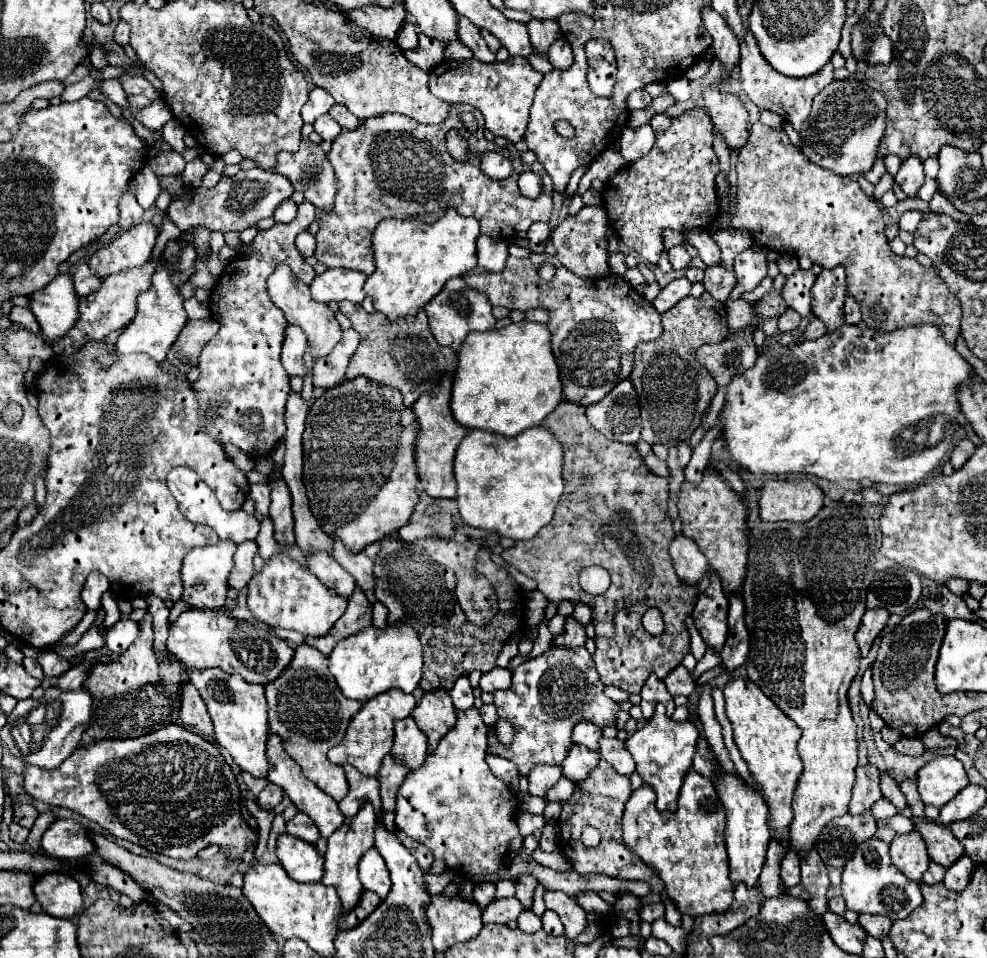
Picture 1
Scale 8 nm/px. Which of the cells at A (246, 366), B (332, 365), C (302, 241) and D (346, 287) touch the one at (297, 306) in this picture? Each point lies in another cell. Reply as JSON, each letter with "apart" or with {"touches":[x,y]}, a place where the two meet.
{"A":{"touches":[269,295]},"B":{"touches":[332,348]},"C":"apart","D":{"touches":[313,298]}}

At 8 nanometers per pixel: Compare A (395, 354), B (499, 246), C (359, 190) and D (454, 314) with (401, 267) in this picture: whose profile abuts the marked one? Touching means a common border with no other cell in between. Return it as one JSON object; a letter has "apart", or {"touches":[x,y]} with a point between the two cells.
{"A":{"touches":[399,317]},"B":{"touches":[476,250]},"C":{"touches":[419,220]},"D":{"touches":[441,289]}}

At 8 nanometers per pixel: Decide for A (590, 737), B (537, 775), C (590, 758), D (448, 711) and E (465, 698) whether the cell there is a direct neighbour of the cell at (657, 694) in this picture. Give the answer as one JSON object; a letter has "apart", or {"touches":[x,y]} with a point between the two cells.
{"A":"apart","B":"apart","C":"apart","D":"apart","E":"apart"}

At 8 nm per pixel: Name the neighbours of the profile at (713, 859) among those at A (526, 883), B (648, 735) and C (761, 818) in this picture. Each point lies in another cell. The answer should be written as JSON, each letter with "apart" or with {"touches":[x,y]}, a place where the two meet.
{"A":"apart","B":{"touches":[656,799]},"C":{"touches":[724,831]}}

